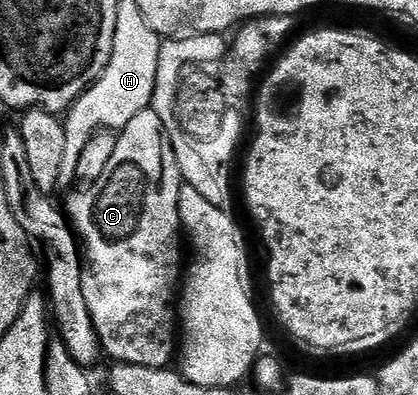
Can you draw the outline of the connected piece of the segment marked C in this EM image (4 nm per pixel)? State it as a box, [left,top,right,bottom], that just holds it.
[66,108,182,370]

